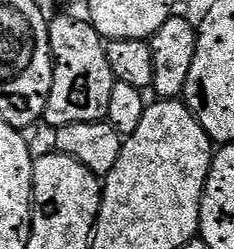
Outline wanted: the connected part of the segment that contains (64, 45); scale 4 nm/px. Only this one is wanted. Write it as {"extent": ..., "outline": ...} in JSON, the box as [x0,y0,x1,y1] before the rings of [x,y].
{"extent":[45,17,114,130],"outline":[[[58,17],[49,22],[50,26],[50,54],[54,60],[54,74],[52,75],[52,91],[46,104],[45,124],[50,124],[51,130],[68,127],[72,123],[88,123],[101,121],[108,111],[108,103],[112,99],[114,86],[114,72],[106,58],[106,45],[100,34],[94,30],[89,20],[77,21],[74,17]]]}

